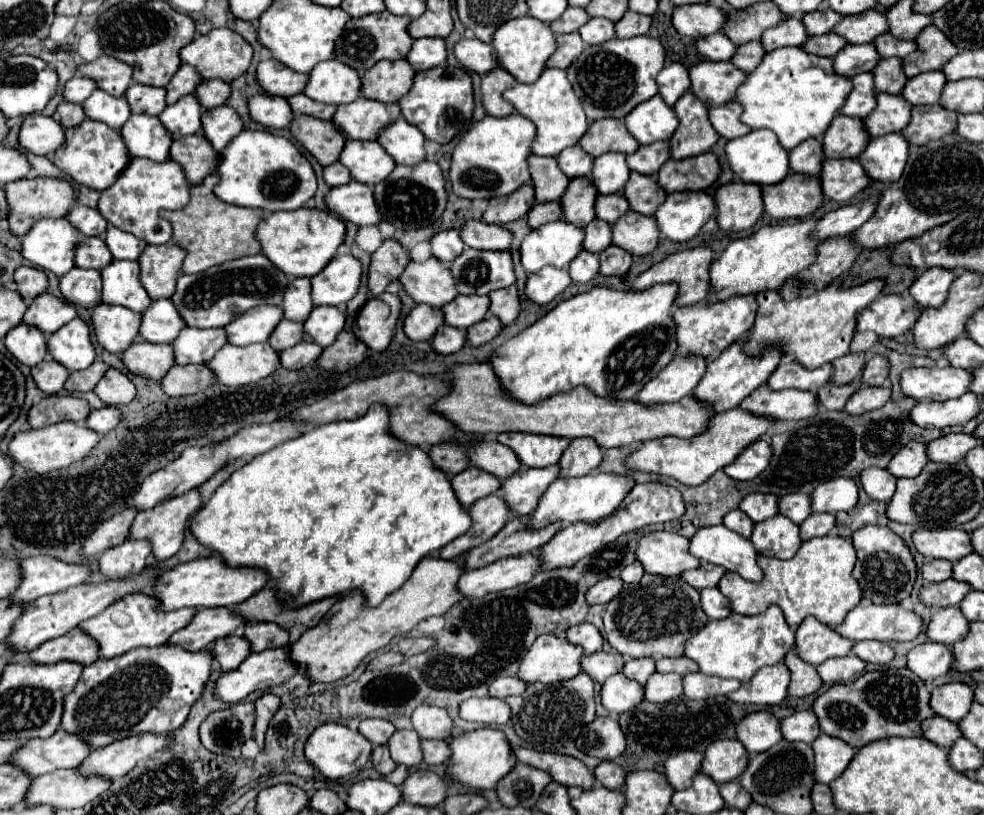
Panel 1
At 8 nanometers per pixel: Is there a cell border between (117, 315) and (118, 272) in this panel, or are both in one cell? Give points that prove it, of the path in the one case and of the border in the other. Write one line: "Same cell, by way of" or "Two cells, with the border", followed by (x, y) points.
Two cells, with the border (102, 303), (106, 303), (109, 305), (125, 306), (126, 308), (133, 310), (134, 312), (141, 313)

